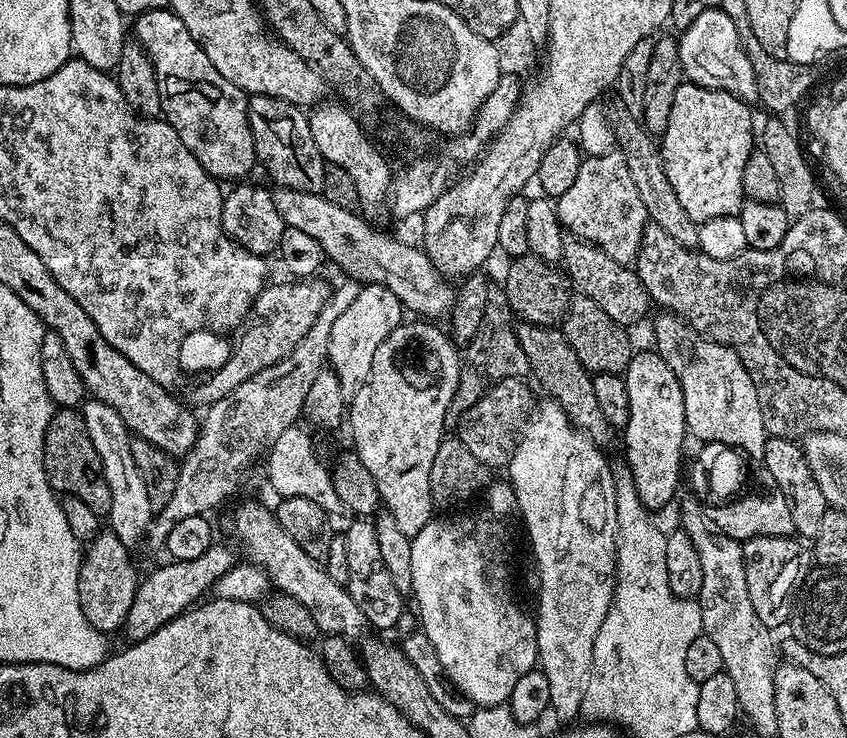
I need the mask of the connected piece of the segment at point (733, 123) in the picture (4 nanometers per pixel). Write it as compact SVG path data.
M685 82L678 86L674 94L674 106L670 110L670 122L659 137L660 160L664 163L666 178L682 202L682 210L690 214L697 225L710 218L739 216L740 208L746 202L742 178L746 162L754 150L752 144L752 112L745 101L722 88L704 88L701 84Z

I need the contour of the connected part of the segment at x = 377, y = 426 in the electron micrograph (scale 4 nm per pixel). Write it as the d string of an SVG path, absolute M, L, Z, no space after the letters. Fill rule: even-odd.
M408 323L399 324L382 342L382 346L378 346L374 354L374 366L370 366L370 378L351 397L350 424L352 420L352 440L356 443L354 452L377 483L383 507L394 516L402 533L413 537L434 518L430 466L434 466L434 454L438 454L438 446L446 438L444 423L448 420L448 411L460 388L462 352L445 329L443 332L432 325L435 323Z

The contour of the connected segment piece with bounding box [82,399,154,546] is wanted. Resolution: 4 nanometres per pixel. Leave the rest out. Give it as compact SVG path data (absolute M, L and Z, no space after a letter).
M89 399L82 408L86 430L90 434L90 442L94 442L94 450L98 450L100 460L104 464L104 477L110 486L112 501L106 520L110 523L111 531L116 533L122 543L135 546L147 537L148 529L152 526L153 510L150 498L146 498L146 486L142 483L142 474L138 474L138 466L134 458L130 458L128 441L130 433L124 427L118 410L106 406L106 402Z

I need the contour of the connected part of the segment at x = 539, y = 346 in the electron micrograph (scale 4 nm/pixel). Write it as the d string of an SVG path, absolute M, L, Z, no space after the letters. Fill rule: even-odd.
M520 322L516 324L516 333L528 359L529 373L533 377L536 375L537 382L548 391L545 393L555 400L558 406L562 406L573 426L579 428L598 446L610 443L614 430L606 422L606 418L602 418L602 409L594 395L593 373L586 371L582 362L578 362L578 354L570 350L570 342L566 342L563 331L556 326Z

